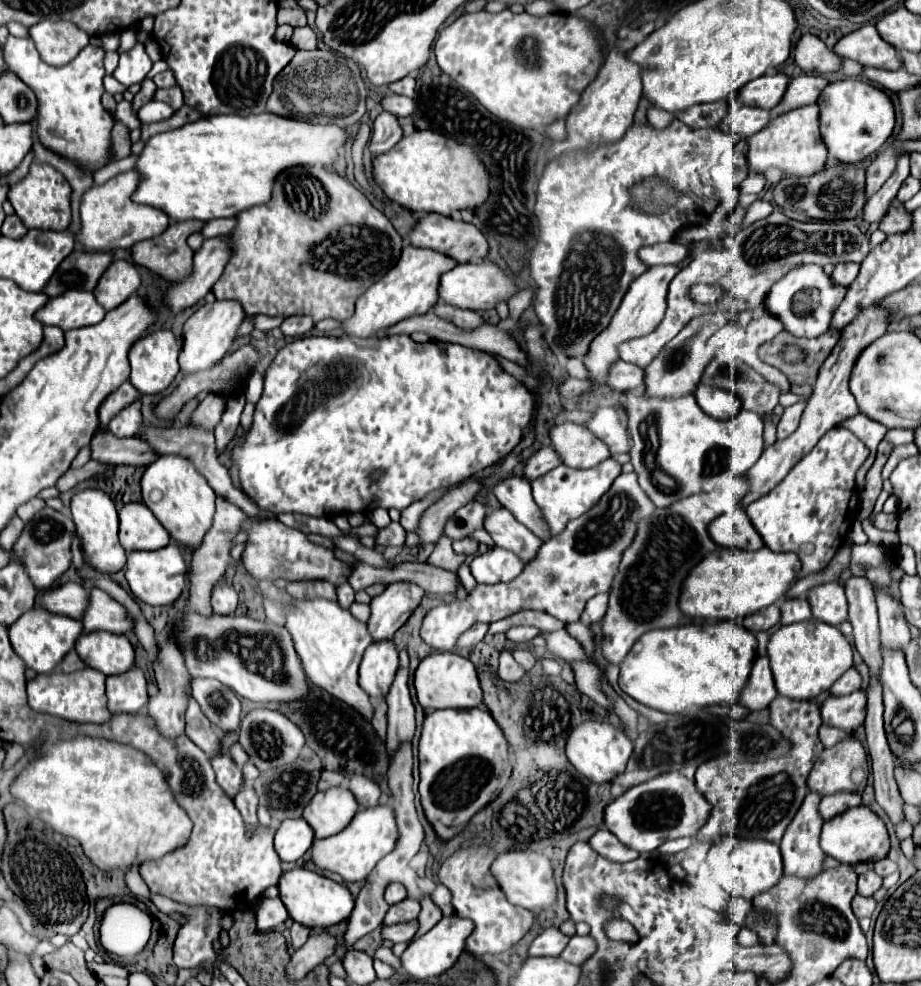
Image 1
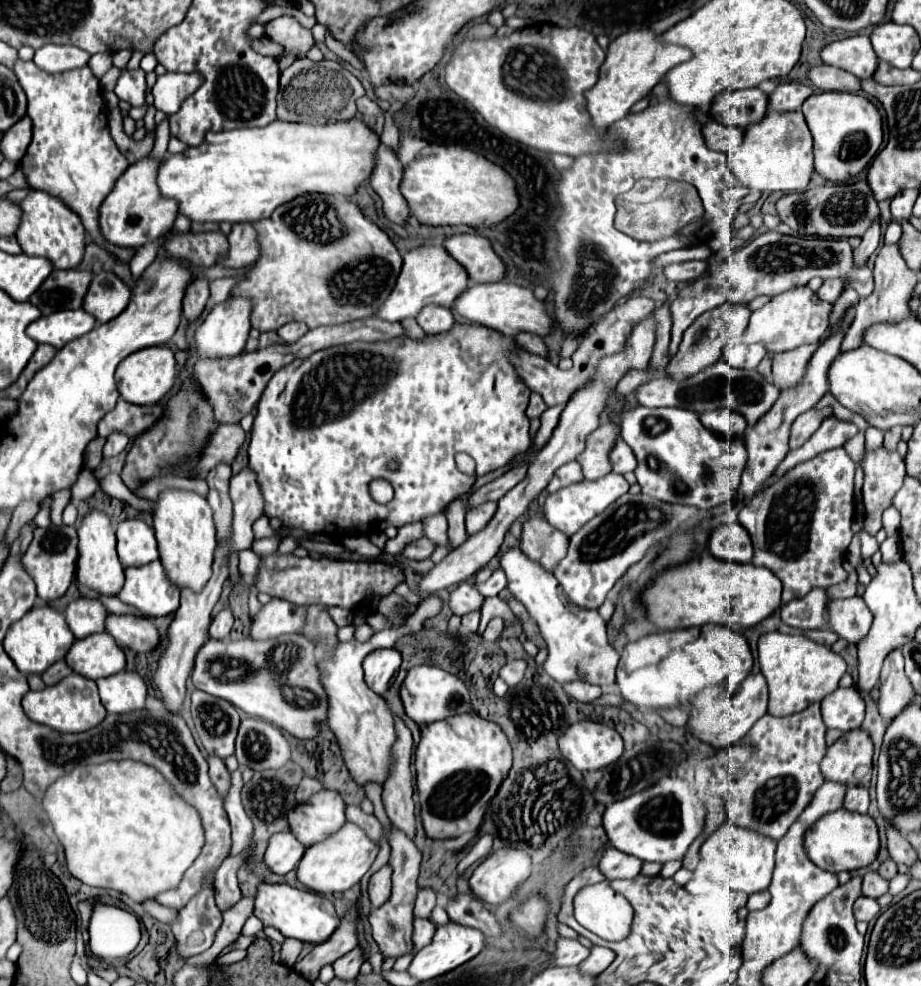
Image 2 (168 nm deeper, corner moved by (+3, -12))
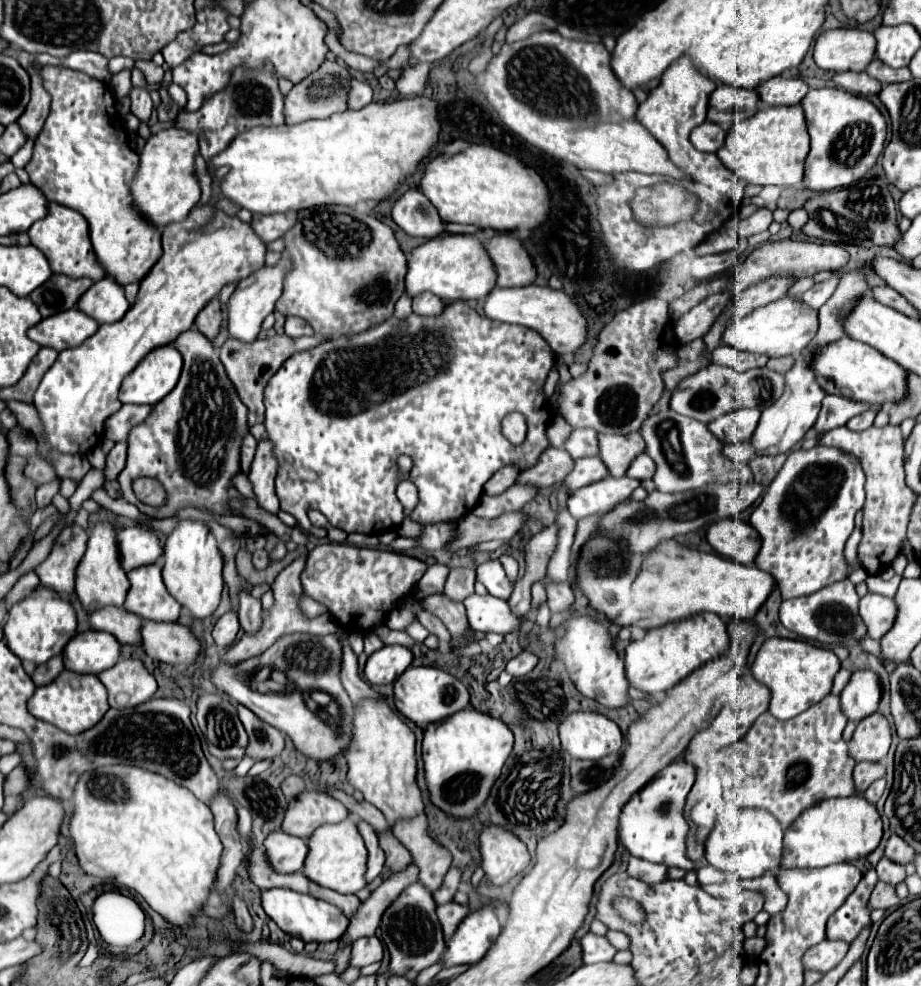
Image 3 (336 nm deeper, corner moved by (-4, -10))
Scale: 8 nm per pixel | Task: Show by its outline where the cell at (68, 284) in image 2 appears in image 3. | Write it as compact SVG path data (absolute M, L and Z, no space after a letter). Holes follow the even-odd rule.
M52 274L38 290L30 294L30 300L38 306L42 318L48 318L52 314L70 310L76 306L80 296L92 286L92 280L78 278L72 280L62 274Z

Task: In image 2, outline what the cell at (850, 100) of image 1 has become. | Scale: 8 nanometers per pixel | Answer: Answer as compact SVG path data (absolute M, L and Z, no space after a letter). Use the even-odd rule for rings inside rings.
M821 92L803 104L803 114L815 142L815 170L831 182L843 182L859 174L877 154L883 142L883 122L877 106L859 94Z

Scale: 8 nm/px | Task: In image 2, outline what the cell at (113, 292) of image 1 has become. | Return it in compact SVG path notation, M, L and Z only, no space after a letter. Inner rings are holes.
M101 272L93 276L89 292L83 300L83 310L91 312L97 322L109 322L119 316L129 304L131 290L113 272Z

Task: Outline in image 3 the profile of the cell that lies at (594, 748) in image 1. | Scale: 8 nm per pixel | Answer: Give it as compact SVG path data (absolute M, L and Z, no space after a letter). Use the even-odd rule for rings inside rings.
M570 712L558 726L562 750L572 758L598 760L622 750L620 728L598 712Z

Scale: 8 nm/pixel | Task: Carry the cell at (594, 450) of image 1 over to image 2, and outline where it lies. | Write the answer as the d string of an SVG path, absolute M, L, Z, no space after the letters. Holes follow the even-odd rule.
M603 424L593 430L585 440L585 450L577 456L577 462L583 468L583 476L587 480L597 480L611 472L611 464L607 460L607 452L611 450L611 440L619 434L615 424Z

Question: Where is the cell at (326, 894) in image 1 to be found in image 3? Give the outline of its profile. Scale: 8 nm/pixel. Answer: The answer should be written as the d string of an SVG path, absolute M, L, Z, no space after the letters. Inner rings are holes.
M270 888L262 892L262 906L266 914L290 936L296 936L304 942L330 942L330 940L340 940L350 924L350 920L338 910L336 906L312 898L308 894L294 892L290 888Z

